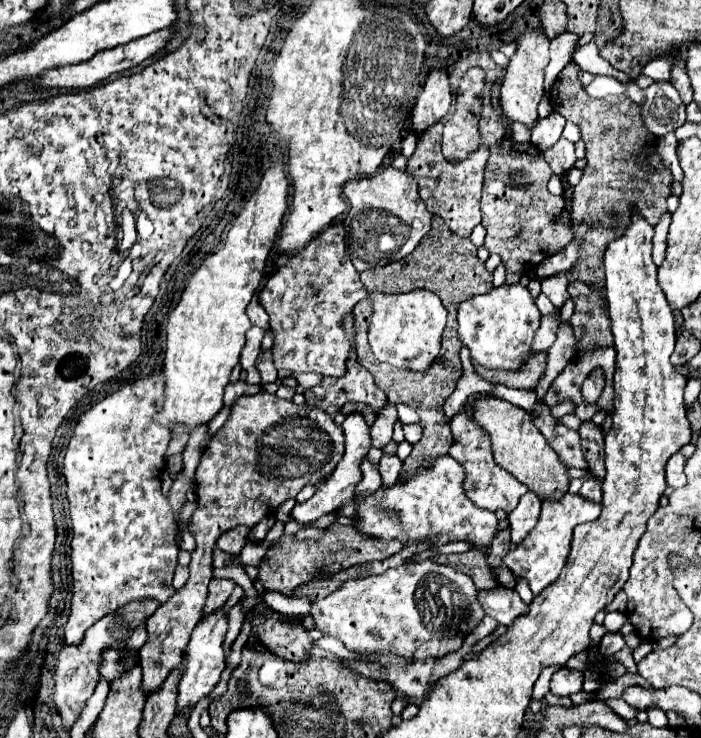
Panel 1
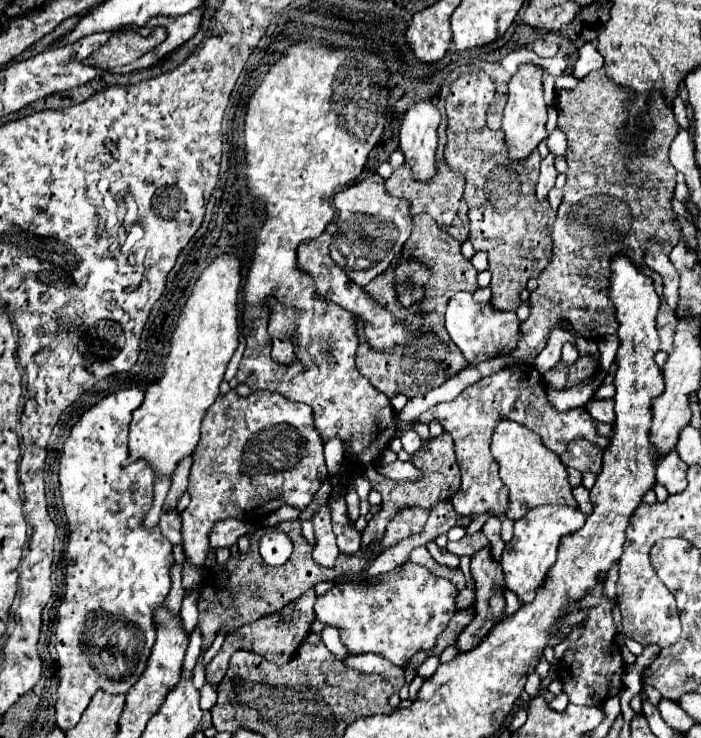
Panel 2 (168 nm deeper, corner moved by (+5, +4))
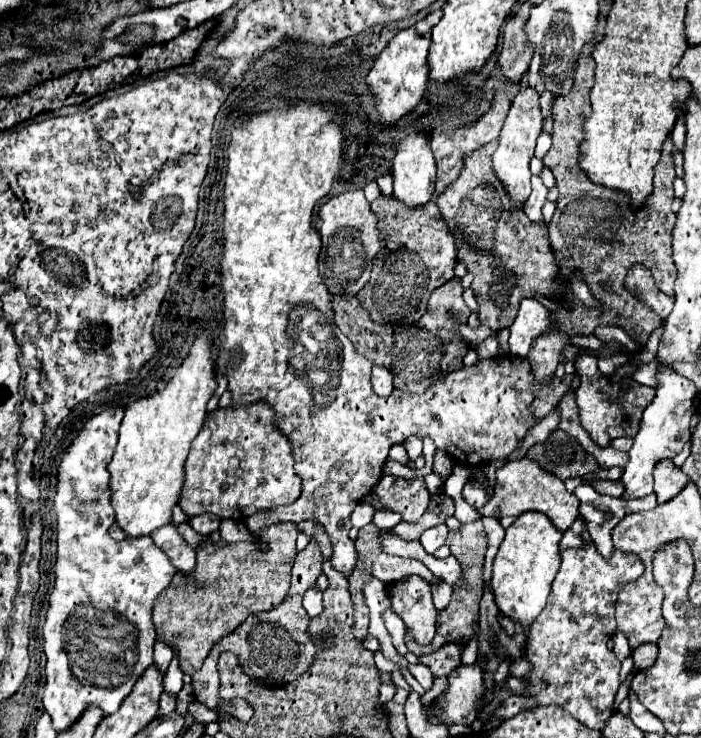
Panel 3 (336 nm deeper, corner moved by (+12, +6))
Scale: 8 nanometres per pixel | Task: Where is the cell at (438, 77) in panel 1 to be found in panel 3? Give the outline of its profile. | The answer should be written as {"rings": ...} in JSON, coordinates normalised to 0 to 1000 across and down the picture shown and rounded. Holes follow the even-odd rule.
{"rings":[[[605,176],[585,179],[573,192],[568,192],[559,217],[559,236],[562,236],[562,263],[565,268],[576,271],[576,276],[602,279],[613,271],[622,247],[622,217],[613,203],[613,184]]]}

